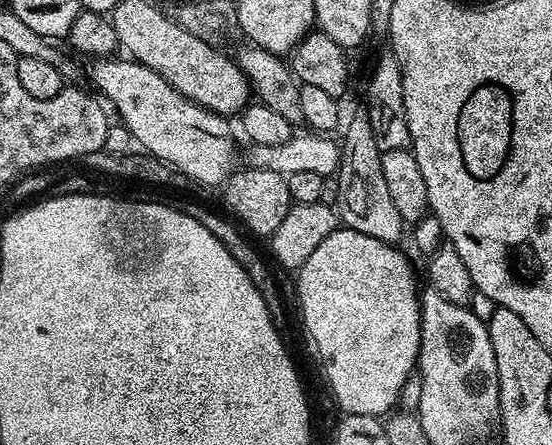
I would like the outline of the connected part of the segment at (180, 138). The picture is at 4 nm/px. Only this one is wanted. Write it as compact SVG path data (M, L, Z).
M94 58L90 62L93 64L89 67L89 79L106 100L109 98L113 102L114 109L121 114L120 122L130 131L132 138L138 144L141 142L148 154L167 161L176 171L182 171L186 180L193 182L194 179L197 183L220 188L239 163L239 147L237 151L233 144L230 120L197 103L190 103L167 85L155 69L147 69L147 65L135 59L117 58Z

